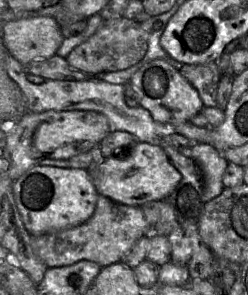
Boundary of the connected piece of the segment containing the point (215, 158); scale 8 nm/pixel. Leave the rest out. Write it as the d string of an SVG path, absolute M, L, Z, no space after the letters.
M191 142L191 158L197 163L203 180L205 203L221 194L222 182L228 161L209 143Z

